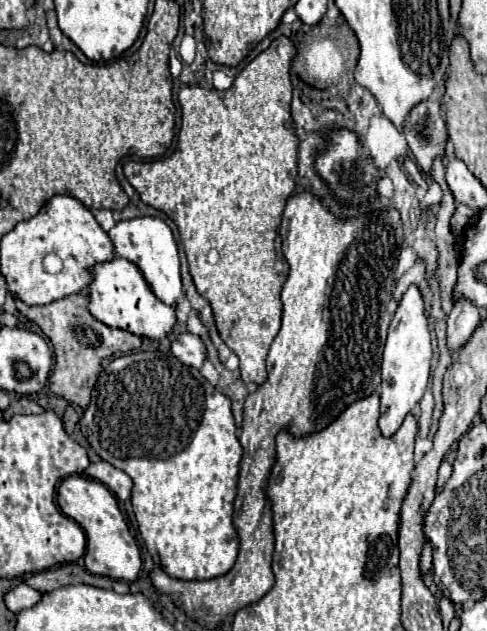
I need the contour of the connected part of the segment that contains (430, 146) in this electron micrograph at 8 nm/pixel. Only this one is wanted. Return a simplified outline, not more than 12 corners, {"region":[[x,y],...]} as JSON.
{"region":[[424,100],[404,122],[408,148],[428,174],[444,156],[438,100]]}

